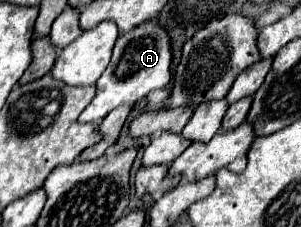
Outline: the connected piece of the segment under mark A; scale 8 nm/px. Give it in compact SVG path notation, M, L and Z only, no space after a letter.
M156 20L142 22L142 26L136 26L134 30L120 34L112 52L112 60L96 82L96 96L84 108L78 122L100 122L116 106L136 104L148 92L156 88L164 88L172 78L170 64L172 64L170 34Z

